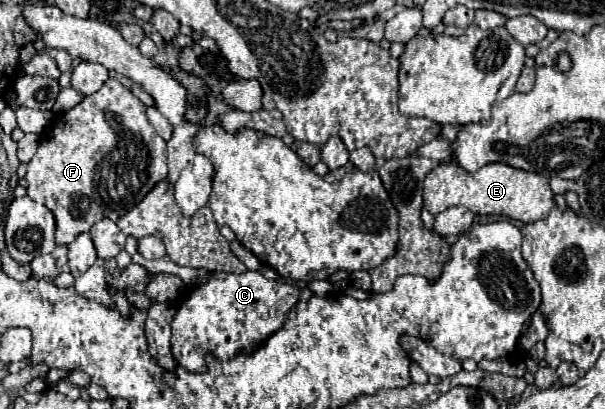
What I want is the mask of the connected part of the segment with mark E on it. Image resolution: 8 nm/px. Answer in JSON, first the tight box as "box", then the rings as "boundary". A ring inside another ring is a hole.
{"box":[424,161,556,223],"boundary":[[[444,161],[432,169],[424,181],[424,207],[436,215],[452,205],[464,205],[472,213],[504,215],[522,223],[532,223],[546,219],[556,203],[548,179],[538,173],[514,169],[504,163],[490,163],[476,173],[466,173],[454,161]]]}

